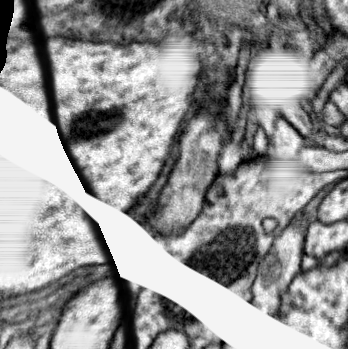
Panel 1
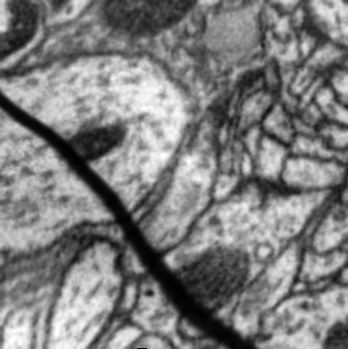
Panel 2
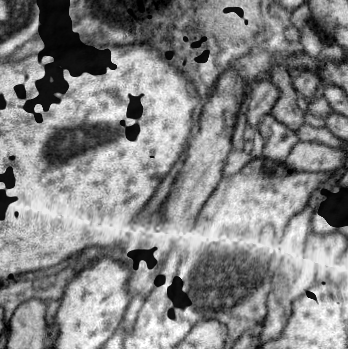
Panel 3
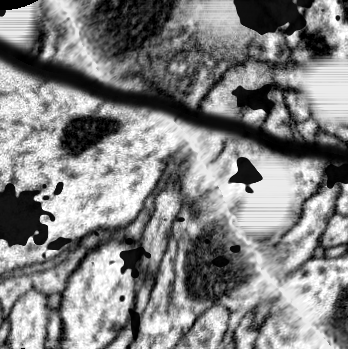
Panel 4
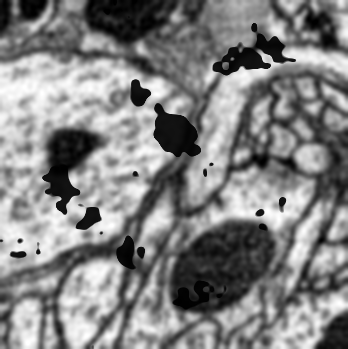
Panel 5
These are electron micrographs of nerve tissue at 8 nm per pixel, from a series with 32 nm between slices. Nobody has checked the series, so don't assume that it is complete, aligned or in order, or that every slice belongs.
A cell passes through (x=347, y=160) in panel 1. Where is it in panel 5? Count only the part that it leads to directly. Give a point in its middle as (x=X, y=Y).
(x=311, y=159)

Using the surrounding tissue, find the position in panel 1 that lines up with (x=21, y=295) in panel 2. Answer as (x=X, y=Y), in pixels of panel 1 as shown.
(x=21, y=322)

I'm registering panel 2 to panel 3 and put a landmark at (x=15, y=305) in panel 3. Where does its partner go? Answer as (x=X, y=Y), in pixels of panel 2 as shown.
(x=7, y=309)

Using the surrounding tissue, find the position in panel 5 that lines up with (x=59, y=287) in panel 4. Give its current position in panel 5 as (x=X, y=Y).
(x=51, y=293)

